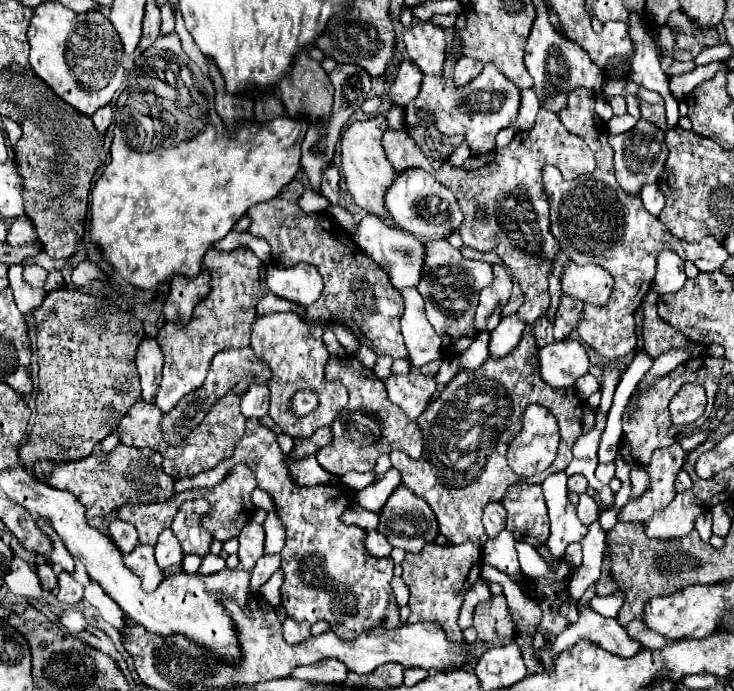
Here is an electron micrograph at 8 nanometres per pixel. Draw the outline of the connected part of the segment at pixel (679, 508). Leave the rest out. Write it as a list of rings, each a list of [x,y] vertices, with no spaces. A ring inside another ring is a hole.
[[[692,491],[676,493],[670,505],[644,521],[644,531],[650,539],[680,539],[694,529],[694,521],[702,511],[704,507]]]

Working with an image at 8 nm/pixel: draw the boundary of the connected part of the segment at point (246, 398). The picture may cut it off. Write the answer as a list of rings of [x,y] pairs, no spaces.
[[[250,385],[242,395],[242,415],[262,419],[268,415],[268,387],[266,385]]]

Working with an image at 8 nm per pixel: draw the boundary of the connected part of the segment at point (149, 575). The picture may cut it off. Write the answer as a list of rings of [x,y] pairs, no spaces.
[[[138,543],[132,553],[124,555],[124,565],[140,577],[142,589],[146,593],[154,591],[164,579],[164,571],[154,561],[154,547]]]

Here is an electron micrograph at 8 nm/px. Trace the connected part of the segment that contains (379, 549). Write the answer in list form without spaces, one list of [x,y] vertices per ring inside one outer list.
[[[366,531],[366,539],[364,539],[364,547],[370,555],[376,557],[389,556],[392,551],[392,546],[384,535],[376,533],[376,531]]]

